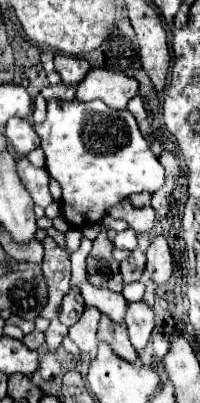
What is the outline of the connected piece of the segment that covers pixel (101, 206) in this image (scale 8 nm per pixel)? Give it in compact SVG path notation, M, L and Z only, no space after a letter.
M56 101L48 103L48 117L42 125L36 125L36 133L42 139L42 149L46 153L46 169L52 179L62 187L62 213L72 227L86 227L99 222L110 207L130 197L132 193L154 193L164 185L164 167L154 157L148 141L142 137L138 123L132 113L110 109L102 101Z

